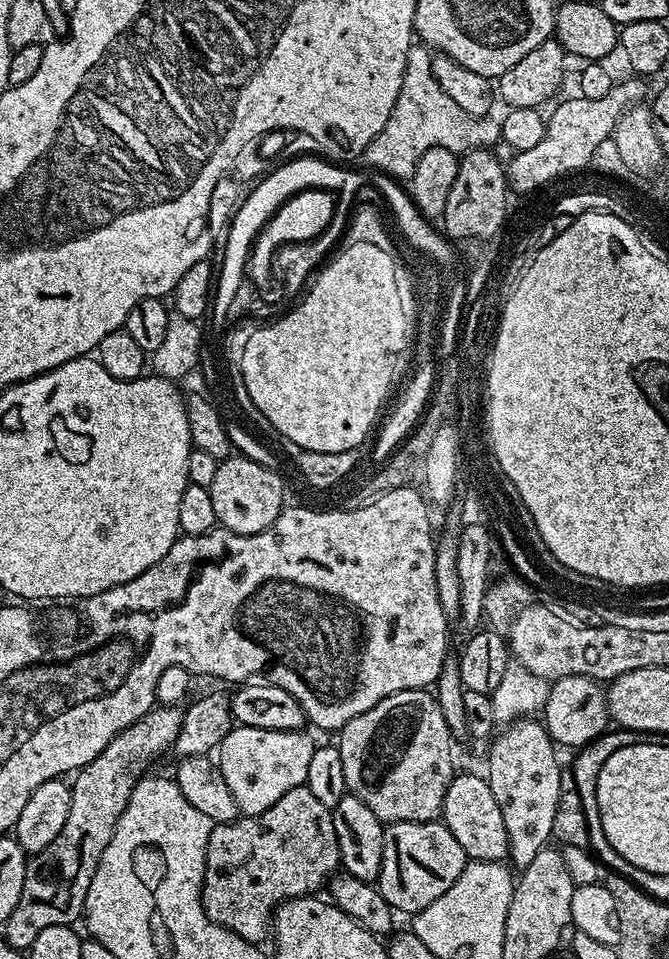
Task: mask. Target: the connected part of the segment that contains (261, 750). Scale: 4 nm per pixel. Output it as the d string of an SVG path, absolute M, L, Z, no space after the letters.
M233 727L218 749L218 763L234 802L238 802L241 813L245 816L262 814L286 790L294 790L307 785L306 770L310 770L310 758L314 758L317 741L307 736L307 731L283 732L265 728Z

